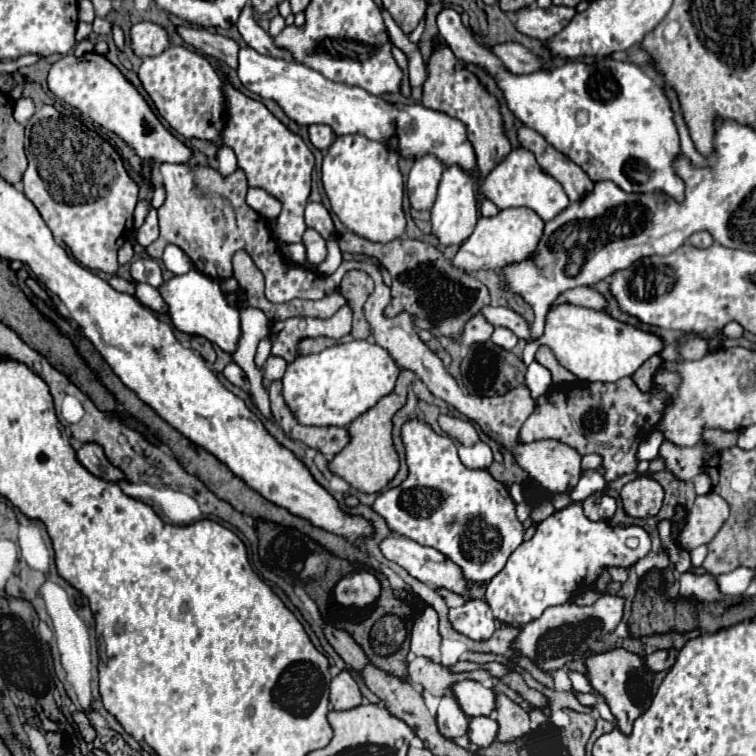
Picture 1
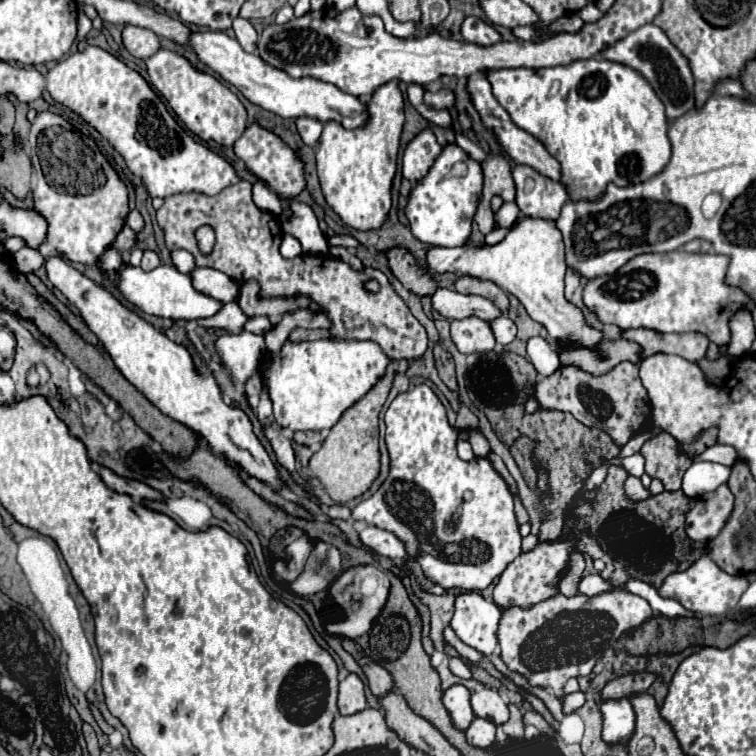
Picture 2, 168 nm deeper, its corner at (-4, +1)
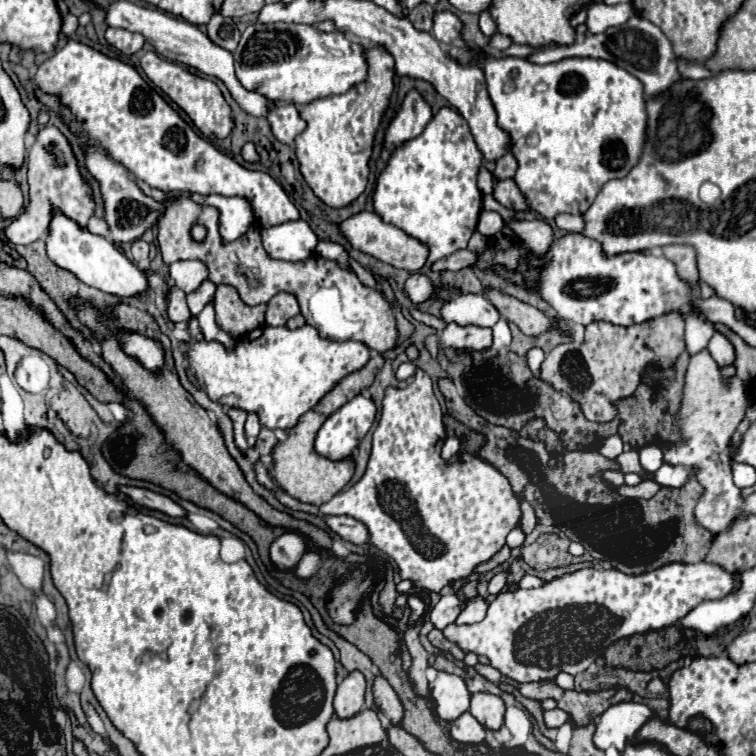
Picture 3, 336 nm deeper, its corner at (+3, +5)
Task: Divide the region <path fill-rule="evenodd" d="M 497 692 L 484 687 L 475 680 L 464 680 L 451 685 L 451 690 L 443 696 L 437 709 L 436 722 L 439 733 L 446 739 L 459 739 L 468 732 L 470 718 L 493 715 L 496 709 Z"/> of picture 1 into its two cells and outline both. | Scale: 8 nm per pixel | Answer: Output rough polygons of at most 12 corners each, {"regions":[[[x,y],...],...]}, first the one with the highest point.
{"regions":[[[475,680],[451,685],[468,718],[493,715],[497,692]],[[445,694],[436,722],[455,741],[468,732],[470,718],[455,697]]]}

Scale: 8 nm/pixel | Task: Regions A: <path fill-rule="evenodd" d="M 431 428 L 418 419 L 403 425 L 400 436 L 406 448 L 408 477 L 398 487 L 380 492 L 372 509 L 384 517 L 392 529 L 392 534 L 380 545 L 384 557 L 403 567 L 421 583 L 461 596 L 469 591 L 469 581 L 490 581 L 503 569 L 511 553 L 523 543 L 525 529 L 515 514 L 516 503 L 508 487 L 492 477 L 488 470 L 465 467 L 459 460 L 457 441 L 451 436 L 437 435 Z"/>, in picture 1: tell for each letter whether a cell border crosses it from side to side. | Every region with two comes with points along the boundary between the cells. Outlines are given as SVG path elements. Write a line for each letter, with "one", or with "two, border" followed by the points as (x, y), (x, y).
A: two, border (392, 533), (406, 535), (421, 544), (438, 549), (459, 567), (468, 581)

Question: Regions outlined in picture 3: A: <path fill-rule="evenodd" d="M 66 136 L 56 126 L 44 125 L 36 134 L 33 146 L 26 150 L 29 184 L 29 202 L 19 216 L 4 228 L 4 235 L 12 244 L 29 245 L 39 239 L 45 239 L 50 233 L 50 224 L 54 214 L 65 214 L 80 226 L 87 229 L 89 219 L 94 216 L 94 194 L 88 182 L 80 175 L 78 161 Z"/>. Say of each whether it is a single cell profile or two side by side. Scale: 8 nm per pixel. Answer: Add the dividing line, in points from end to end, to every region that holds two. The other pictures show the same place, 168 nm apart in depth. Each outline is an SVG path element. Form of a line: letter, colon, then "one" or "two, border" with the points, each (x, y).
A: one

